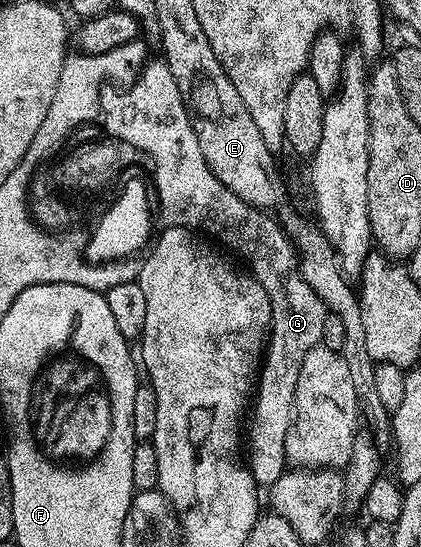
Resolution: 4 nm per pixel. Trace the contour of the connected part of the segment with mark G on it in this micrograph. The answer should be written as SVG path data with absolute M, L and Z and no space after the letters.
M162 59L149 60L127 87L105 84L100 91L98 113L102 121L104 117L103 132L107 136L117 137L125 146L137 145L152 160L156 168L154 197L157 202L160 200L159 224L161 221L164 227L177 225L197 230L209 238L217 237L212 239L221 246L229 245L238 256L244 257L243 264L266 287L266 295L270 295L272 328L254 389L256 414L252 417L252 430L246 433L247 444L248 441L252 444L252 454L246 457L248 470L257 486L270 487L286 472L284 444L292 428L298 375L308 352L321 344L322 323L329 312L314 293L314 287L306 283L296 246L283 224L275 221L271 212L246 204L210 171L167 63Z

